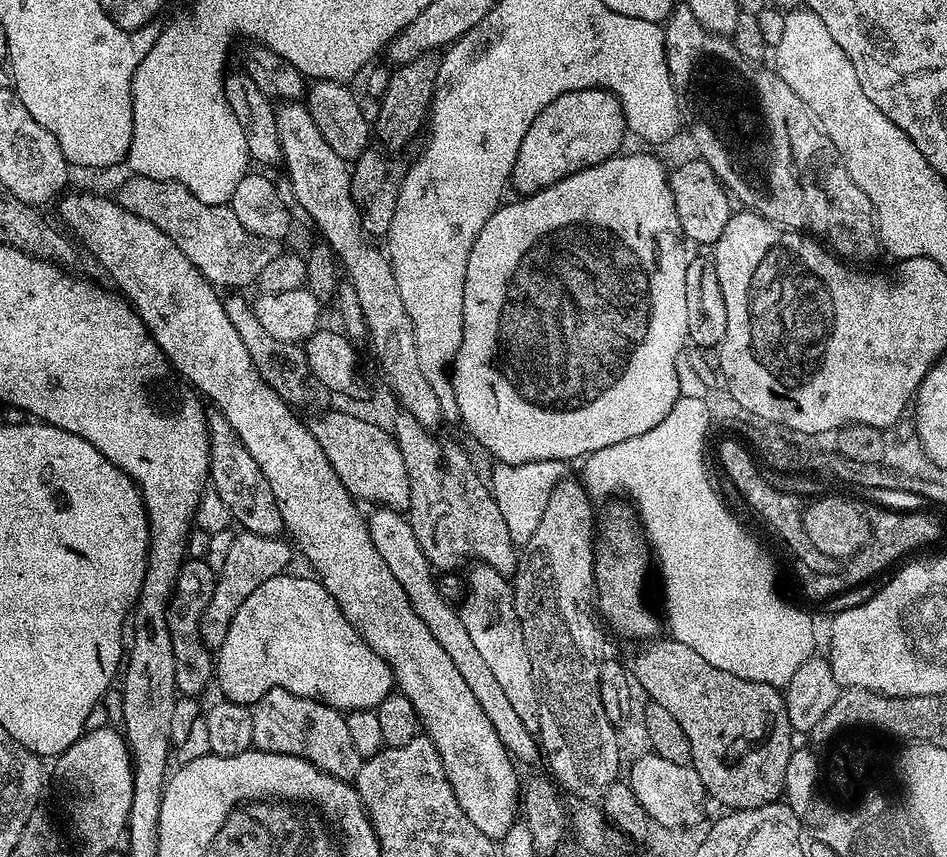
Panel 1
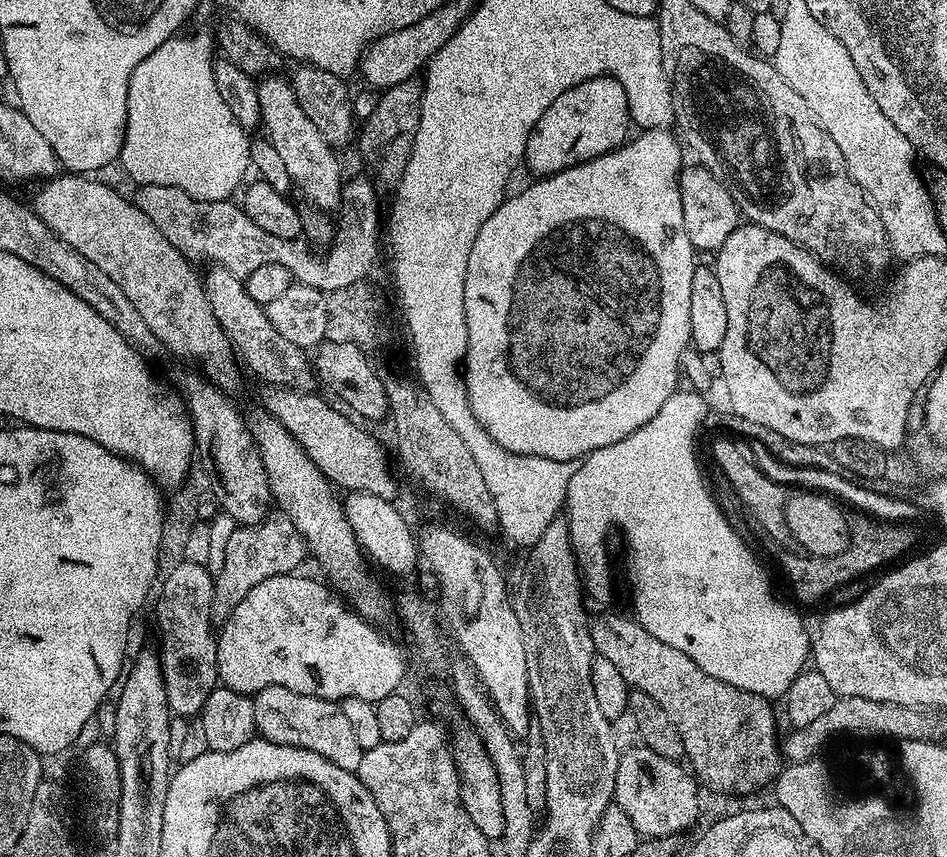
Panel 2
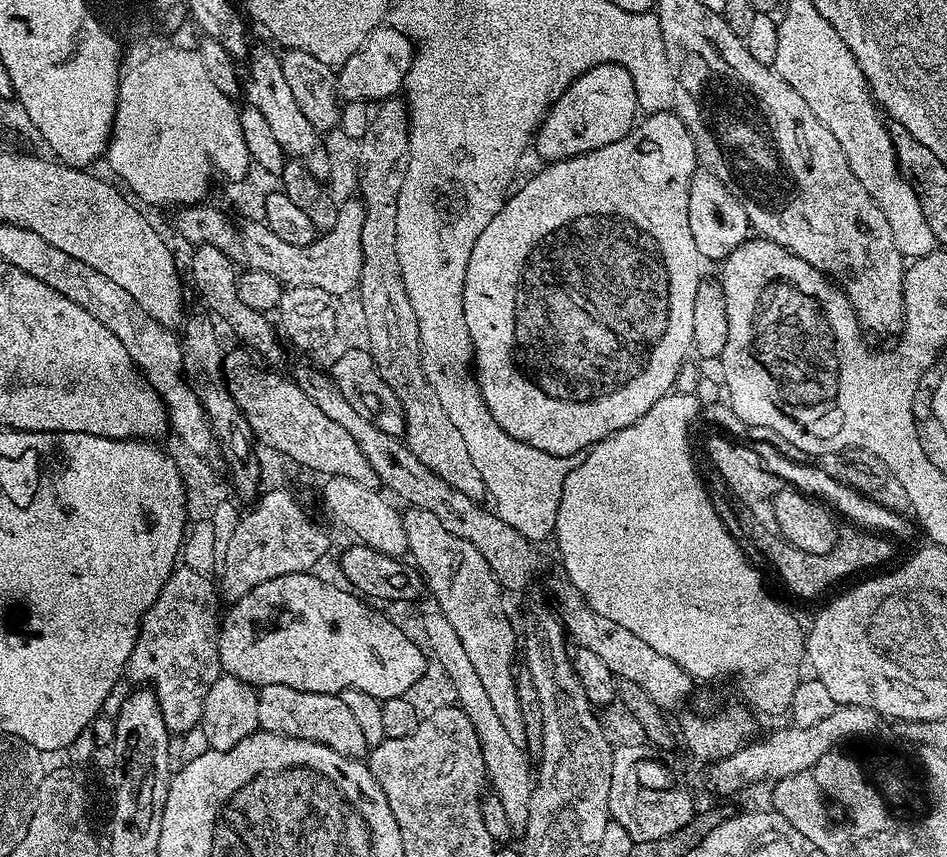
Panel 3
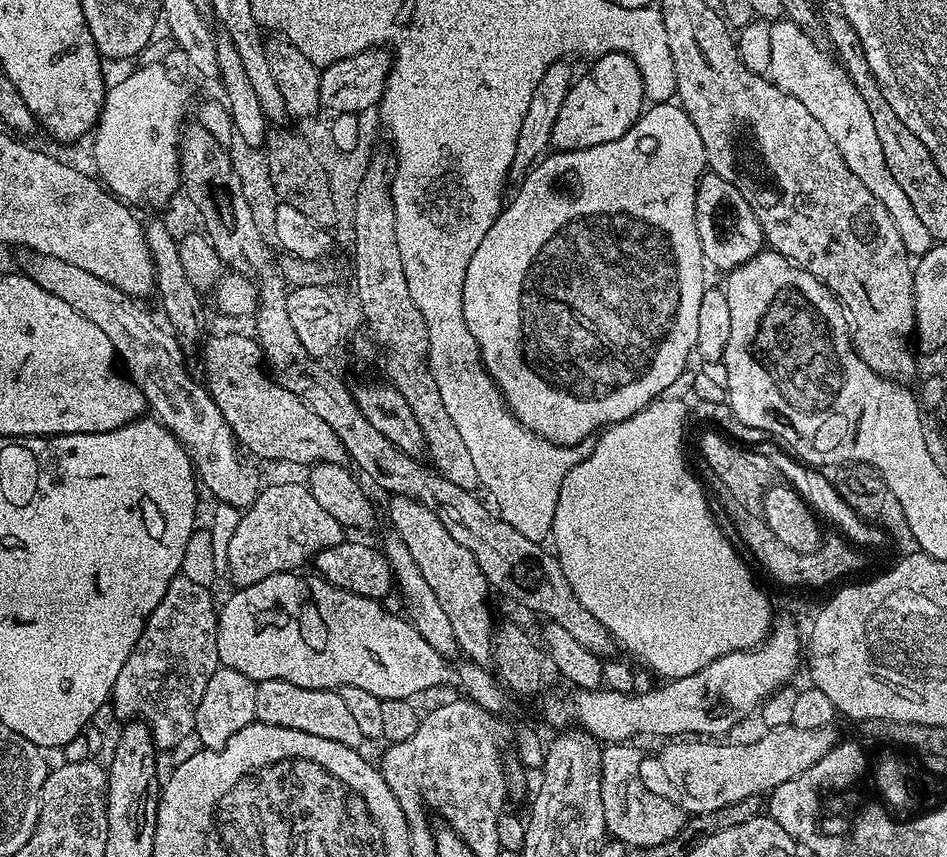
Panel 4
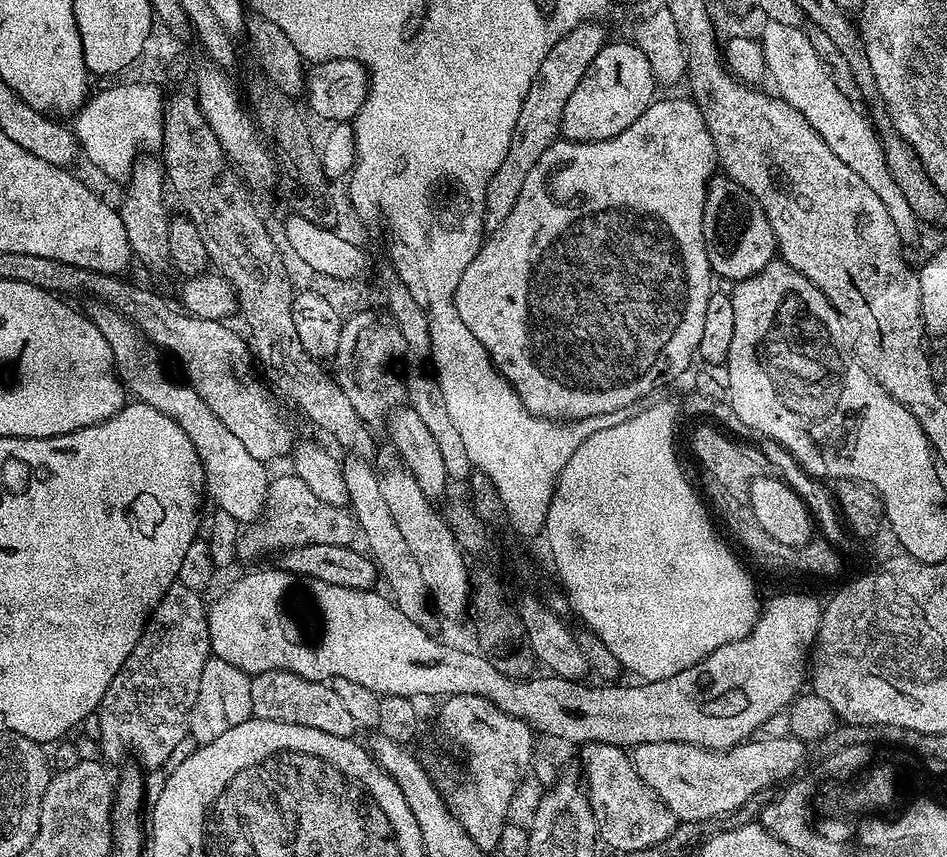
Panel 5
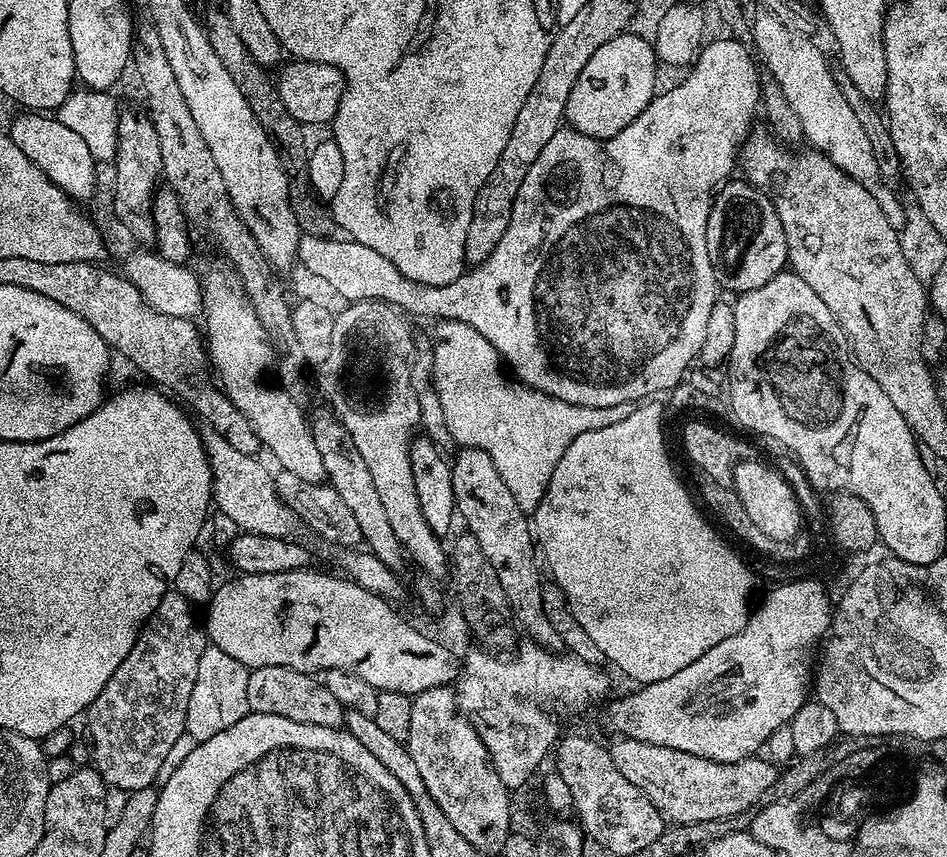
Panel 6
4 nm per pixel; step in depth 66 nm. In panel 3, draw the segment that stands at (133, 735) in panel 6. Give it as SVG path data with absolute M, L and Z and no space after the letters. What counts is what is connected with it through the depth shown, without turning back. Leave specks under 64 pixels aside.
M183 566L173 568L170 578L166 578L166 582L162 586L162 590L158 594L158 598L154 598L154 606L150 606L150 610L144 612L144 616L140 619L140 636L134 642L134 650L128 659L128 666L126 669L127 679L133 680L133 685L147 686L155 692L158 698L158 706L162 712L164 724L168 727L169 733L183 734L189 732L192 728L197 727L202 718L202 706L206 694L210 690L210 686L214 686L214 682L222 675L220 667L220 626L222 623L222 601L217 588L211 575L203 576L198 574L198 570L190 570Z

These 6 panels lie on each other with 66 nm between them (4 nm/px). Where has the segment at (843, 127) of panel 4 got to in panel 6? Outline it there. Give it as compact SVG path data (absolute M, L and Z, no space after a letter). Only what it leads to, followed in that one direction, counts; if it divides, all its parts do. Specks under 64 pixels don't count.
M760 14L757 20L751 21L751 43L754 52L762 61L763 67L768 67L767 75L782 86L782 94L786 94L786 102L790 102L790 110L798 114L798 122L802 122L804 140L815 151L820 152L838 170L842 170L850 178L854 178L878 201L882 206L882 214L886 214L886 222L900 230L904 224L905 201L900 201L897 193L882 180L878 165L874 160L874 152L870 148L870 141L866 136L857 115L850 110L849 103L842 98L838 84L832 77L833 69L828 66L828 60L820 53L815 39L798 34L782 26L778 18L767 14Z

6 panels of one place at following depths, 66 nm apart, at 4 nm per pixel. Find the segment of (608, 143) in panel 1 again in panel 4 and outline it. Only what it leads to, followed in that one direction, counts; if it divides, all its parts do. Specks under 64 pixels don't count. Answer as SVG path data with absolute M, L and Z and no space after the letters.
M625 52L597 56L591 64L592 69L585 76L577 75L573 79L566 98L562 98L562 110L554 118L551 147L557 152L586 150L622 138L646 107L642 74Z

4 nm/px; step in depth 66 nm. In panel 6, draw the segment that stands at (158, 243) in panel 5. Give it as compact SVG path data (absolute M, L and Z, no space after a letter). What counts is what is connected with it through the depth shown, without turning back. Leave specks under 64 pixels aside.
M121 111L116 122L116 185L112 188L112 212L128 227L137 245L148 246L156 239L156 223L152 217L152 199L162 180L162 146L158 146L158 130L143 111Z

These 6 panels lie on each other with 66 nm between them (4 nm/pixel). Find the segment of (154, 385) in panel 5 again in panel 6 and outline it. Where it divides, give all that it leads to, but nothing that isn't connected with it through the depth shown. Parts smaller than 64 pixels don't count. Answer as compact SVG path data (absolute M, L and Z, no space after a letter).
M210 427L203 429L202 439L212 471L212 502L215 511L231 518L241 533L268 535L270 538L284 540L295 537L296 527L301 527L302 521L285 506L283 498L276 493L273 473L268 473L267 466L260 458L242 454L242 450L230 446L222 434Z

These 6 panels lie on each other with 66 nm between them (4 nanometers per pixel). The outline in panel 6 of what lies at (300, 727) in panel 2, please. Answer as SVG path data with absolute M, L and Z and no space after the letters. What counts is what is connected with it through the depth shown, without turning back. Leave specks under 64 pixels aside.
M262 666L248 673L246 698L249 712L258 714L278 714L290 718L290 722L302 722L310 726L338 728L343 725L345 708L330 690L326 690L323 679L311 672L294 670L290 666Z

